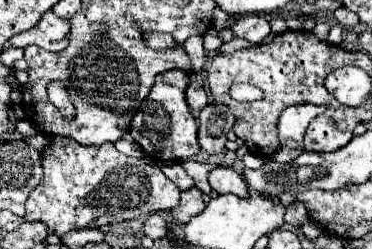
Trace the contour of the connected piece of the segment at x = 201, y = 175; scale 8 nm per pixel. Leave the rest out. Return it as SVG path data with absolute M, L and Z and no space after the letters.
M219 153L218 155L209 156L206 163L184 161L184 163L182 163L182 167L184 167L184 171L194 179L196 187L198 187L202 193L206 193L208 197L216 197L218 193L210 187L210 183L208 183L208 173L210 173L214 167L218 167L218 165L223 161L223 158L224 153Z

